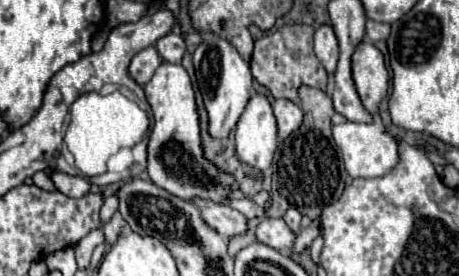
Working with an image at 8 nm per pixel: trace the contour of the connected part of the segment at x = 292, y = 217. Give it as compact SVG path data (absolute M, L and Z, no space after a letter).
M289 208L289 210L285 212L283 220L289 224L289 228L291 228L293 232L299 232L299 228L301 228L301 214L299 214L299 210Z

